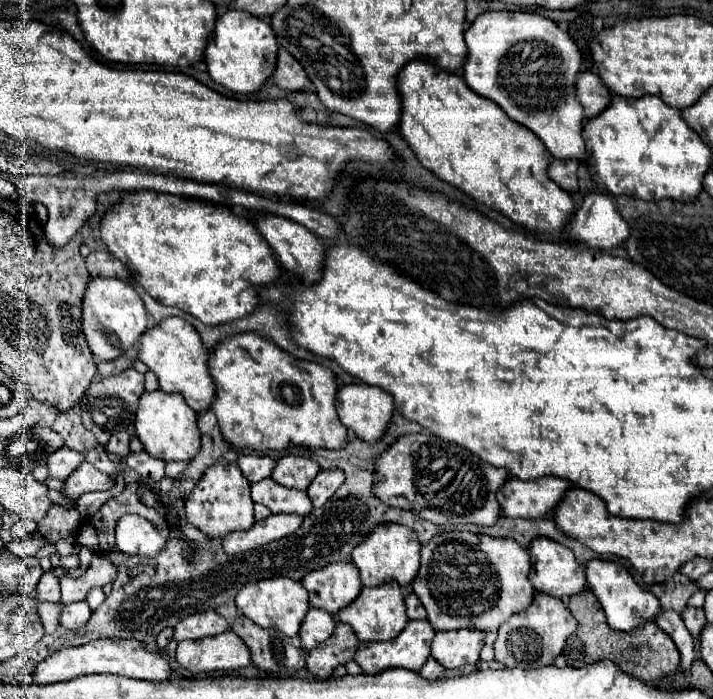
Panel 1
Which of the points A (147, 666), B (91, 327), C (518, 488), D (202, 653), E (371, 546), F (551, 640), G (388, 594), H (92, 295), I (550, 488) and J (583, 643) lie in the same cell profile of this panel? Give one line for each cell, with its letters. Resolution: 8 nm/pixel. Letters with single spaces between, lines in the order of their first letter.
A
B H
C I
D
E
F
G
J

